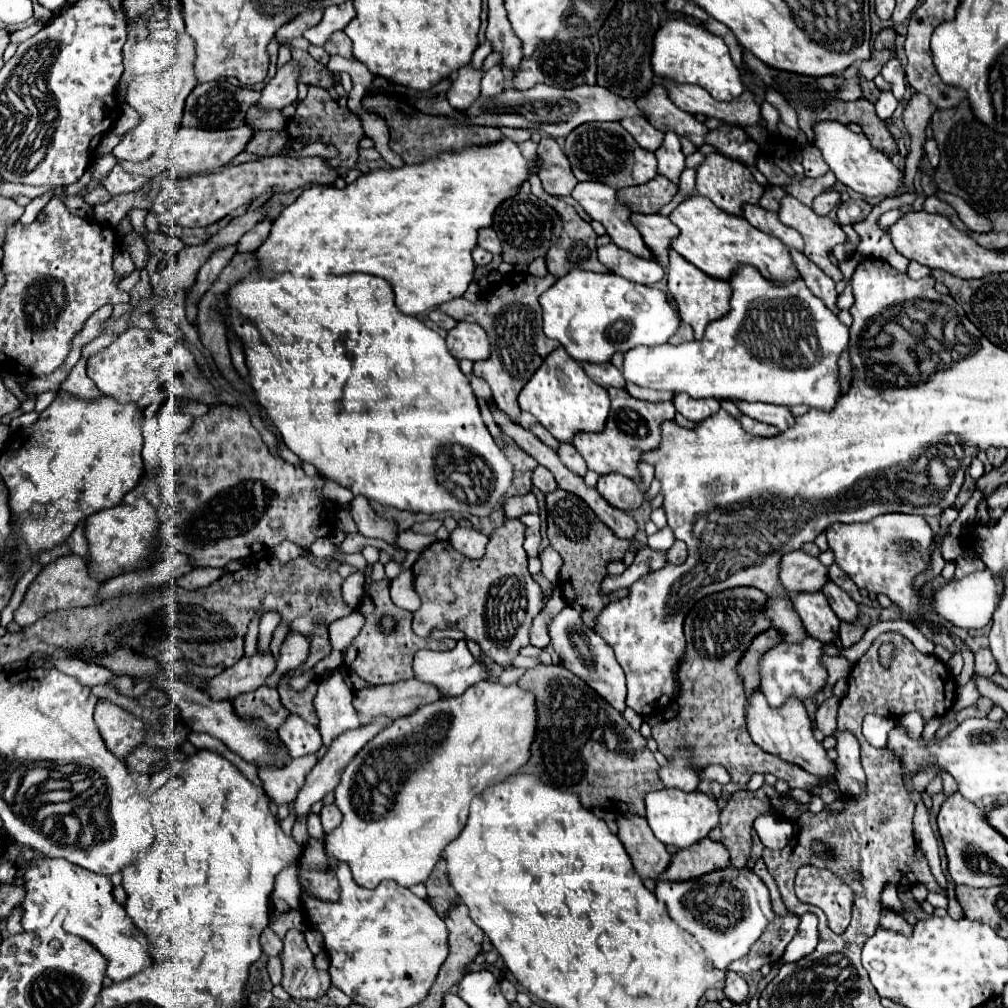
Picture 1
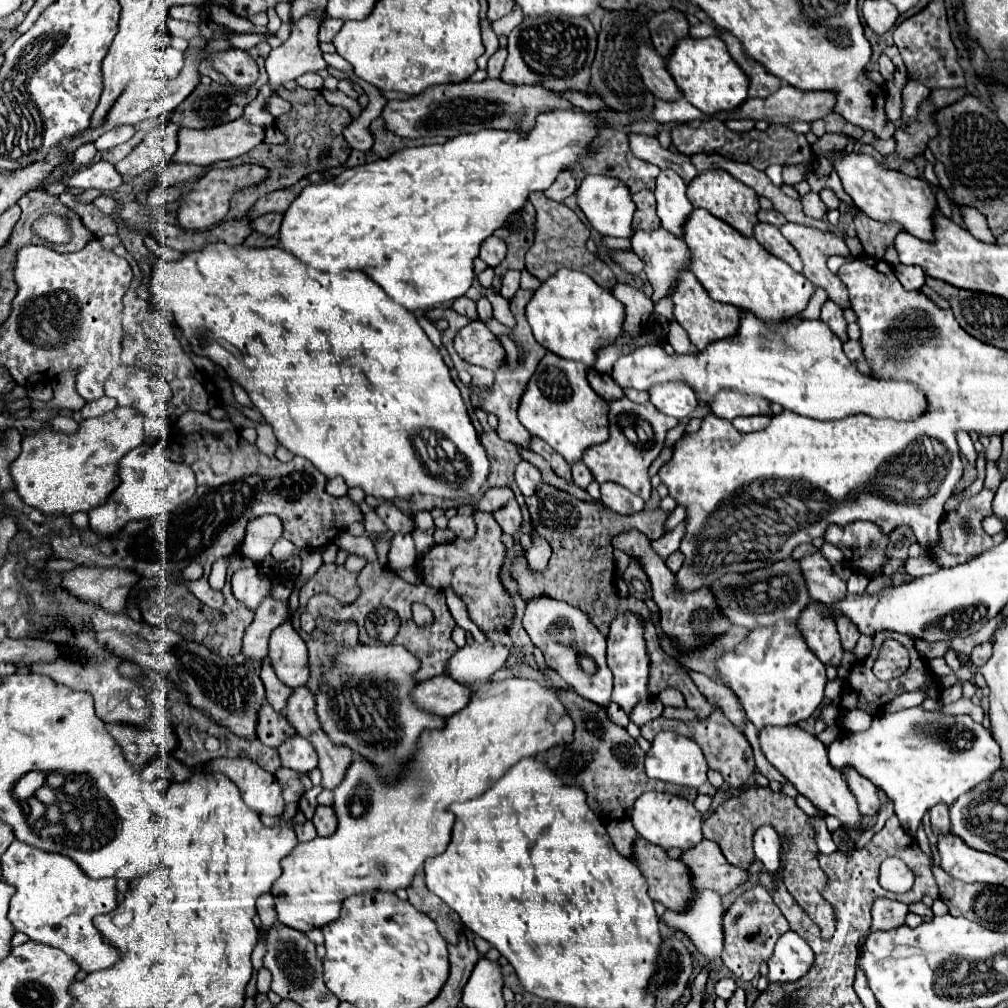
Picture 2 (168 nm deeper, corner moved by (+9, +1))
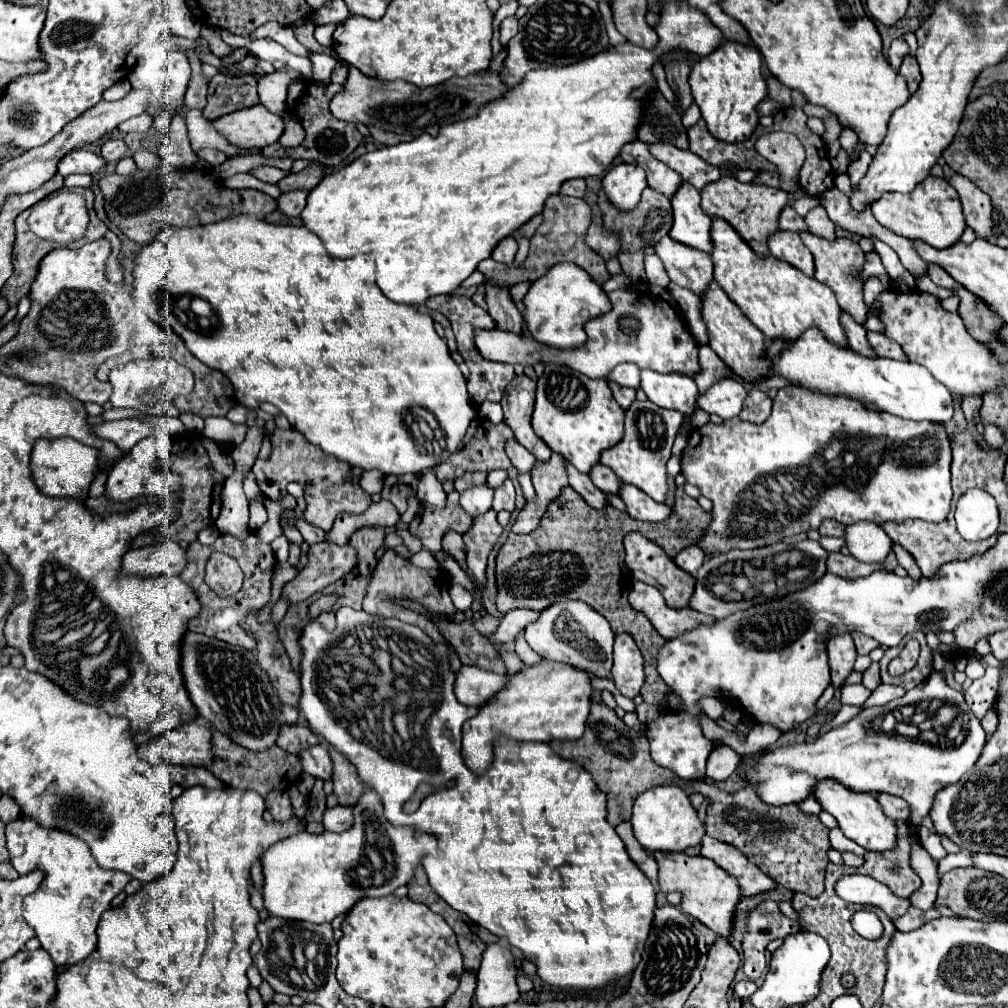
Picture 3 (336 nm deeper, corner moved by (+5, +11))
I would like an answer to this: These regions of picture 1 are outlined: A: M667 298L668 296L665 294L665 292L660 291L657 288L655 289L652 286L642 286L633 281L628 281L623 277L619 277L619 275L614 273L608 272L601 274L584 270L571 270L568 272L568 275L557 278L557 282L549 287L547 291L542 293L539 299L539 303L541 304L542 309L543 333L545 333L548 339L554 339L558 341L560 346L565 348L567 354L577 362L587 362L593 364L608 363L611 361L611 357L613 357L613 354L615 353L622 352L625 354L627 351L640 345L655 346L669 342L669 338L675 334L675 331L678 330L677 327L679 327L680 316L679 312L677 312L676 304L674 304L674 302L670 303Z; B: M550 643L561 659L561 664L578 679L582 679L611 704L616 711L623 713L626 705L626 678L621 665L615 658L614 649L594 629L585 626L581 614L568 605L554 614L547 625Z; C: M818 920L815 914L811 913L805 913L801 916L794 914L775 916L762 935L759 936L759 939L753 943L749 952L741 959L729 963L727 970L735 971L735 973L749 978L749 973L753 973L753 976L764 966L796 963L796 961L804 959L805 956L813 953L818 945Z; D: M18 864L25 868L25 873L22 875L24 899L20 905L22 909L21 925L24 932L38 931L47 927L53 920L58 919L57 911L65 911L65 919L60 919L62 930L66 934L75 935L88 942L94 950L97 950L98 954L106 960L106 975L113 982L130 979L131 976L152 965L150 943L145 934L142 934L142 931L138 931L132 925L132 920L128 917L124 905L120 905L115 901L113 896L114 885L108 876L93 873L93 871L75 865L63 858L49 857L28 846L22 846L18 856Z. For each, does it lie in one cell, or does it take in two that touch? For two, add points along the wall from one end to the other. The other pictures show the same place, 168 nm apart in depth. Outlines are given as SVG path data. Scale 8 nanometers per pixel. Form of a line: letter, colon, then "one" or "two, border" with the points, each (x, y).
A: one
B: one
C: two, border (800, 916), (800, 923), (784, 949), (779, 960), (781, 962)
D: one

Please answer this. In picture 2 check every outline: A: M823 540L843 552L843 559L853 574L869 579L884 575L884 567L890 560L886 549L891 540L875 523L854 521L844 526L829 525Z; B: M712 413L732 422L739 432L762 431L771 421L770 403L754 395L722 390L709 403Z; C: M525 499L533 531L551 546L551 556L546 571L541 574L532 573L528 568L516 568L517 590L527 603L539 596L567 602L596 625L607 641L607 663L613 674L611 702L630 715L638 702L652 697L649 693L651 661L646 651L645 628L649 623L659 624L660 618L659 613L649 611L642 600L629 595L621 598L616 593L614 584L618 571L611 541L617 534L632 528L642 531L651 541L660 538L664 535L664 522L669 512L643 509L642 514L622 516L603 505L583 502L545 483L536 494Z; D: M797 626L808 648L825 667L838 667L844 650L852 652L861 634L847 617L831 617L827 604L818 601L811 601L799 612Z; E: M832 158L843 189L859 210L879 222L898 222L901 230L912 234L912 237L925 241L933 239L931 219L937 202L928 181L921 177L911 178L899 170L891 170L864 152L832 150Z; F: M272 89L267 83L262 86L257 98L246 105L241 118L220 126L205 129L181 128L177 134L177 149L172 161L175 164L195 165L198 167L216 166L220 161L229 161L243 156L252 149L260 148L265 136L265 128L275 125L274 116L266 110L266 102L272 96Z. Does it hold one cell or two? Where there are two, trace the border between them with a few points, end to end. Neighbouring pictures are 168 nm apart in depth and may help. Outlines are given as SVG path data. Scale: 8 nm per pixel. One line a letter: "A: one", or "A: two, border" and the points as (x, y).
A: one
B: two, border (770, 415), (757, 413), (749, 416), (736, 416), (731, 421)
C: two, border (649, 611), (646, 615), (629, 610), (618, 613), (610, 621), (606, 637)
D: two, border (835, 617), (836, 631), (841, 646), (844, 649)
E: one
F: two, border (241, 118), (243, 117), (264, 129)

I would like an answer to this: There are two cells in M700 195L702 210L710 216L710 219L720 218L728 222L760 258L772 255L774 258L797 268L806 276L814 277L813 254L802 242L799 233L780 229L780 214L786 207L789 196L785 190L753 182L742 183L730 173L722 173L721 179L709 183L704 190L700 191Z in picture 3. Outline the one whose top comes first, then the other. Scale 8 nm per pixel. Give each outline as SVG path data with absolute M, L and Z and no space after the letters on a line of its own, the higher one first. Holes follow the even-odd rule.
M722 173L721 179L709 183L700 191L701 207L710 219L720 218L728 222L742 240L754 249L760 258L769 256L769 237L780 229L779 218L788 202L789 193L779 188L762 186L753 182L742 183L730 173Z
M778 230L769 237L769 255L797 268L808 277L814 277L815 263L801 236L796 232Z

